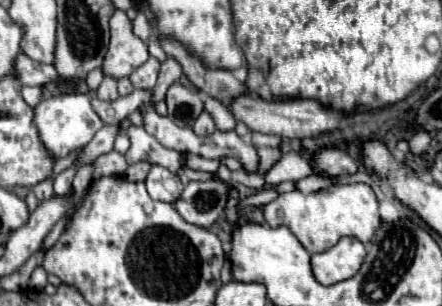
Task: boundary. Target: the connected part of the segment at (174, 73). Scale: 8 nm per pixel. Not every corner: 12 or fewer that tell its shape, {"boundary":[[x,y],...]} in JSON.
{"boundary":[[167,57],[161,65],[151,103],[163,99],[169,85],[181,75],[175,57]]}

